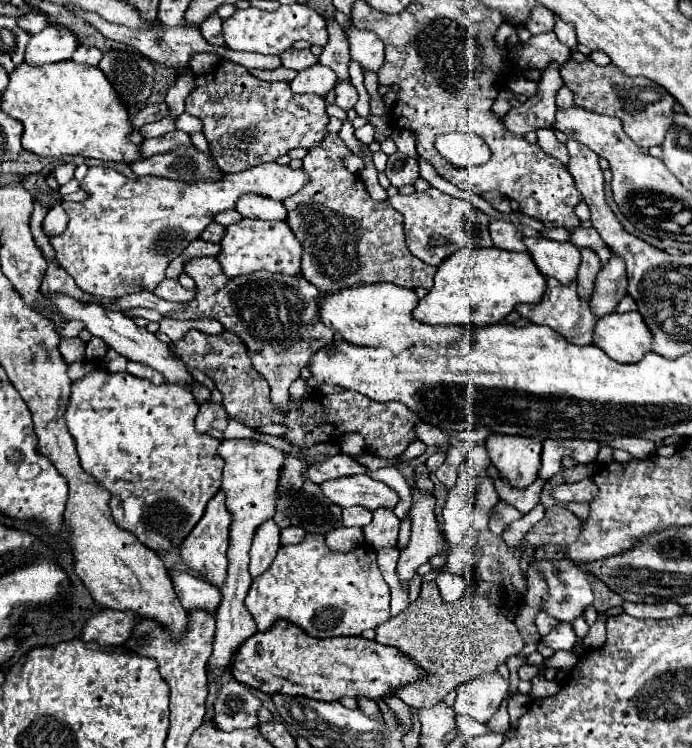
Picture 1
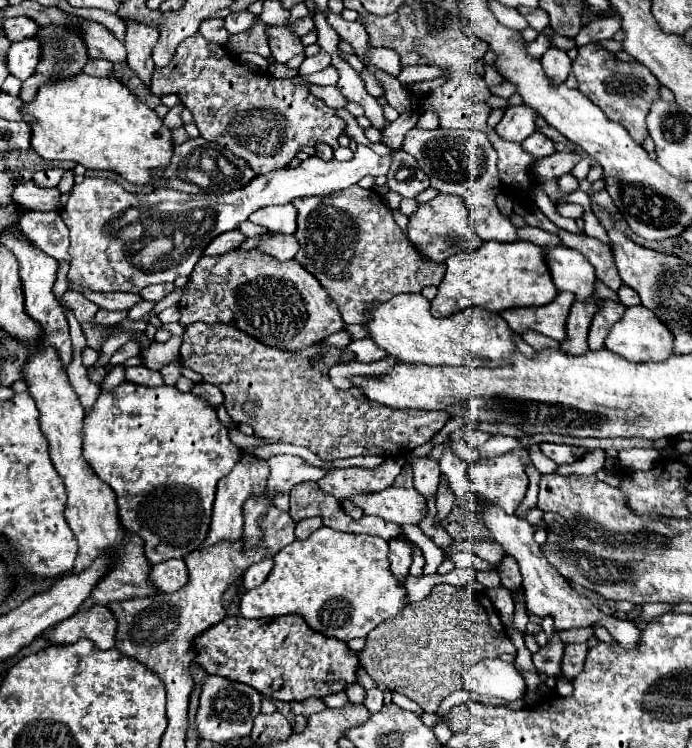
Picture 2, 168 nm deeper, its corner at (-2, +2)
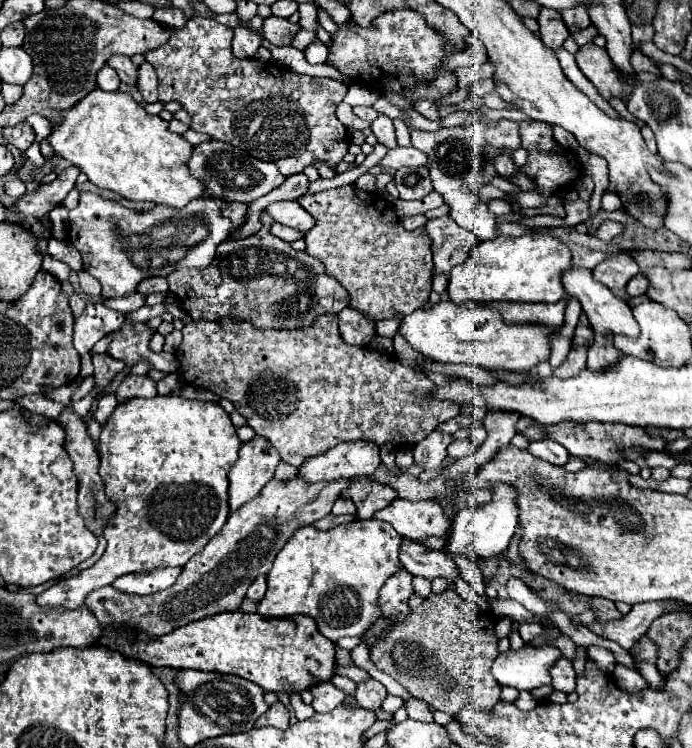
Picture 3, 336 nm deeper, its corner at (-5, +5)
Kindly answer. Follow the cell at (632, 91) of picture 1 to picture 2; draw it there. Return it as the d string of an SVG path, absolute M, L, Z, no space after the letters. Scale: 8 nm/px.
M585 44L579 48L579 56L573 60L573 74L577 78L579 90L597 104L607 118L619 122L627 128L629 136L643 144L649 138L649 130L645 126L645 118L651 110L651 104L661 98L659 88L661 84L653 78L653 74L639 62L621 62L615 58L613 52L607 52L599 44Z

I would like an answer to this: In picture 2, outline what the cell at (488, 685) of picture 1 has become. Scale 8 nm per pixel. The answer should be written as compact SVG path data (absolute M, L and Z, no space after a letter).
M481 660L471 666L463 676L463 690L475 692L479 696L517 700L525 696L525 682L513 664L501 660Z

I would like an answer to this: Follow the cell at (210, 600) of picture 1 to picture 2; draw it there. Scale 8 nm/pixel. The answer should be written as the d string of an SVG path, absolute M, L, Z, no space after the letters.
M171 558L151 570L151 582L155 582L161 592L177 592L187 584L187 580L189 572L183 558Z

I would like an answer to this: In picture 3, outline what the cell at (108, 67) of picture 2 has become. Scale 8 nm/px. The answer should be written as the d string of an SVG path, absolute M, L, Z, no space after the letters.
M104 65L104 69L100 69L98 87L104 91L118 91L120 89L120 77L110 65Z

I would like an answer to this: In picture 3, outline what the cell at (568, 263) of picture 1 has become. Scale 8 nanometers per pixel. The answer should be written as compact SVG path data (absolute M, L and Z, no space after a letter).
M572 267L570 271L564 273L562 283L564 283L564 289L568 291L568 295L578 297L578 301L582 303L582 309L588 315L590 325L596 333L600 333L600 335L626 335L626 337L638 337L640 335L640 327L638 327L636 319L632 317L632 309L628 307L628 303L618 299L612 291L608 291L598 281L594 281L592 271Z

